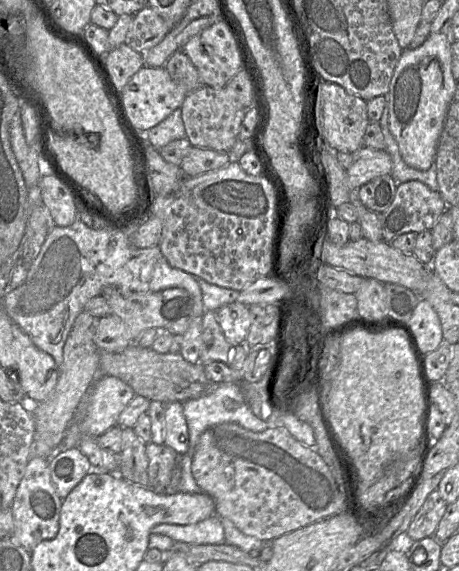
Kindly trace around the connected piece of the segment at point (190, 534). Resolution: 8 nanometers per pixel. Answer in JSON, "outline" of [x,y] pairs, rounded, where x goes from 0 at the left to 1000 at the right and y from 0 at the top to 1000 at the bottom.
{"outline":[[[471,900],[414,919],[344,918],[331,925],[331,933],[370,940],[379,951],[453,954],[490,949],[490,928],[481,907]]]}

